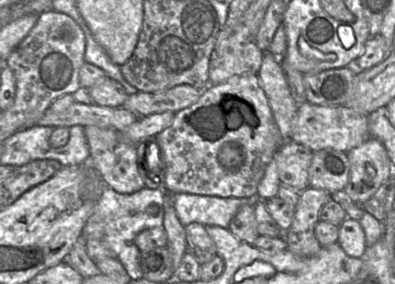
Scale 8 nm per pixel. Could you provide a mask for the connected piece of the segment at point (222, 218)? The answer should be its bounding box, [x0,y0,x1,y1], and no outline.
[173,193,260,229]

